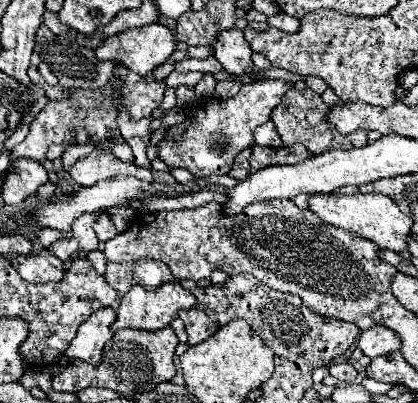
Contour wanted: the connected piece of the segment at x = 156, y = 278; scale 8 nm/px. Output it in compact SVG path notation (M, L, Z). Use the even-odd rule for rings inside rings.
M161 261L108 263L104 277L120 293L126 293L132 285L142 285L147 291L154 291L158 285L175 281L168 266Z

